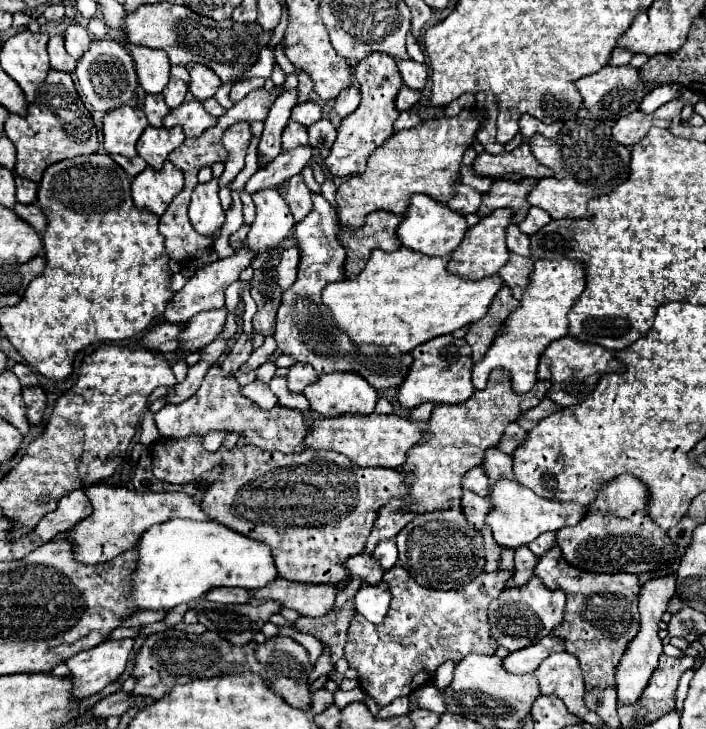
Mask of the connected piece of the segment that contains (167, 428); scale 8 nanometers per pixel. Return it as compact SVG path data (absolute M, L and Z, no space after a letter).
M214 365L202 381L198 395L186 399L180 405L166 405L162 407L156 417L156 427L162 437L168 439L184 439L192 435L204 437L210 431L226 431L238 433L244 437L246 445L256 445L266 451L280 451L280 453L302 453L304 451L304 437L310 429L310 419L306 411L290 409L276 405L270 411L260 409L254 401L242 395L240 385L236 383L232 373L224 373L218 365Z

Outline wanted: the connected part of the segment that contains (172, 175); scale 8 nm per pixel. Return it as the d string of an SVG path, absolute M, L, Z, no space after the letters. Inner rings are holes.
M166 161L160 171L146 167L132 181L134 205L140 209L148 209L150 213L162 215L170 205L172 197L178 195L182 187L184 187L184 177L170 161Z

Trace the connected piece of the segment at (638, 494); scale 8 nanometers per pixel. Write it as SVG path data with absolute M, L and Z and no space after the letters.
M622 475L610 485L606 483L604 489L598 491L596 501L588 507L590 513L580 521L580 525L564 527L556 533L556 543L570 565L594 573L626 571L640 575L658 571L664 565L672 571L674 563L680 561L678 545L648 517L648 489L640 479Z

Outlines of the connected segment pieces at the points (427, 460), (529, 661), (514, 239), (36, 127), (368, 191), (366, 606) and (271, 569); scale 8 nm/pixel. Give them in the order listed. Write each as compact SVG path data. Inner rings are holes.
M494 369L490 373L484 391L476 391L468 401L460 405L437 405L428 421L430 439L418 443L408 451L408 461L398 469L402 479L414 475L410 493L404 497L412 501L406 511L426 513L436 509L448 509L452 499L460 499L462 477L468 469L484 463L484 453L490 447L498 447L508 423L516 421L522 411L536 407L548 393L548 381L538 381L528 393L518 395L512 391L510 373L506 369Z
M548 635L542 641L538 641L536 645L510 653L504 659L504 669L508 673L532 673L546 657L550 657L552 653L558 653L558 651L566 651L564 641Z
M510 225L510 227L508 227L506 243L508 243L508 249L510 249L512 253L522 255L522 257L532 257L532 251L530 251L530 237L524 235L516 225Z
M48 71L46 81L38 87L36 101L28 105L26 117L10 115L6 121L6 137L16 147L16 167L14 171L30 181L40 183L42 173L48 165L72 159L78 155L92 155L98 151L98 135L96 125L84 107L84 103L78 99L78 93L74 89L72 77L62 71Z
M474 109L460 111L456 117L440 117L424 121L422 125L396 131L382 147L368 157L368 167L362 175L346 179L338 191L338 221L342 229L358 229L364 225L364 217L372 211L392 211L402 215L408 209L408 201L414 193L426 193L436 201L448 201L454 197L454 185L460 183L462 155L476 141L476 133L482 125L484 113Z
M382 581L378 585L364 585L356 593L354 603L356 603L356 611L364 615L370 623L380 623L390 609L390 599L392 595L388 593L388 585L384 585Z
M170 519L162 525L152 525L136 549L140 551L140 561L132 573L132 599L138 609L172 609L180 603L190 603L214 587L242 587L242 589L260 589L272 583L278 577L272 551L262 541L244 537L242 533L232 531L230 527L218 521L192 521L192 519Z

